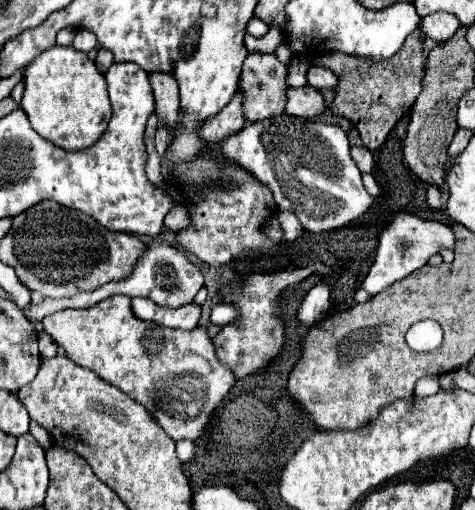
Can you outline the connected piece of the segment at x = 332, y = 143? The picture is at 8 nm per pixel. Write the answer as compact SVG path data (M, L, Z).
M285 114L257 126L245 126L217 148L267 184L279 210L291 210L311 234L343 228L373 206L373 196L365 190L361 172L349 156L347 134L339 126Z

